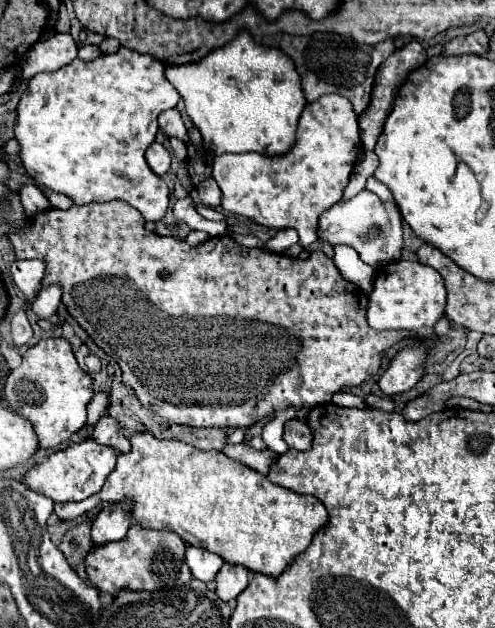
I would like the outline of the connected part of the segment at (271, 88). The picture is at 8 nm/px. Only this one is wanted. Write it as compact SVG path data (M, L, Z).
M241 31L225 47L211 51L199 63L167 67L165 75L181 93L187 115L199 129L209 153L257 151L279 157L295 145L297 121L307 105L301 77L283 51L257 45L247 31Z

